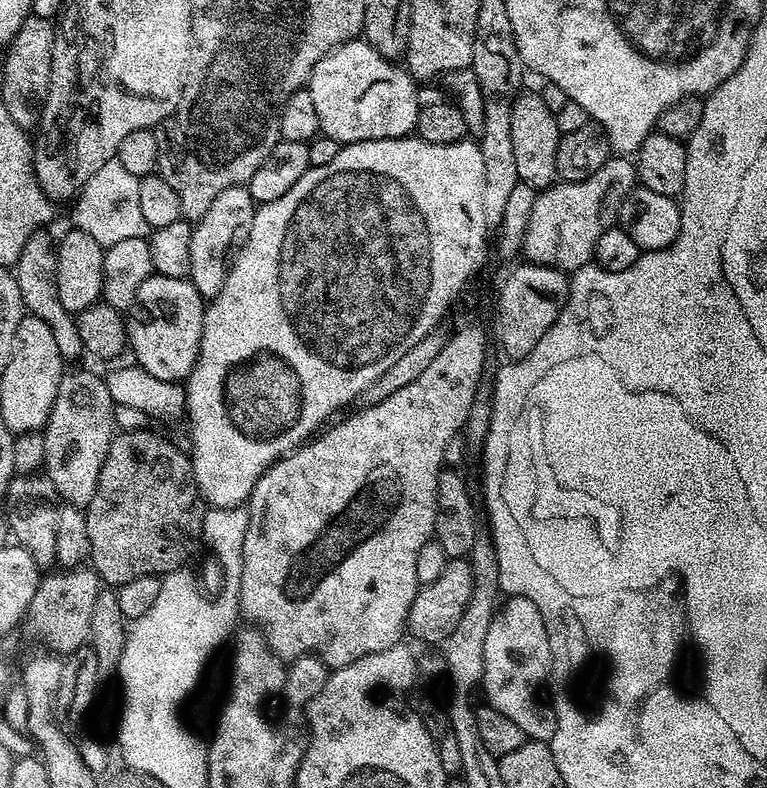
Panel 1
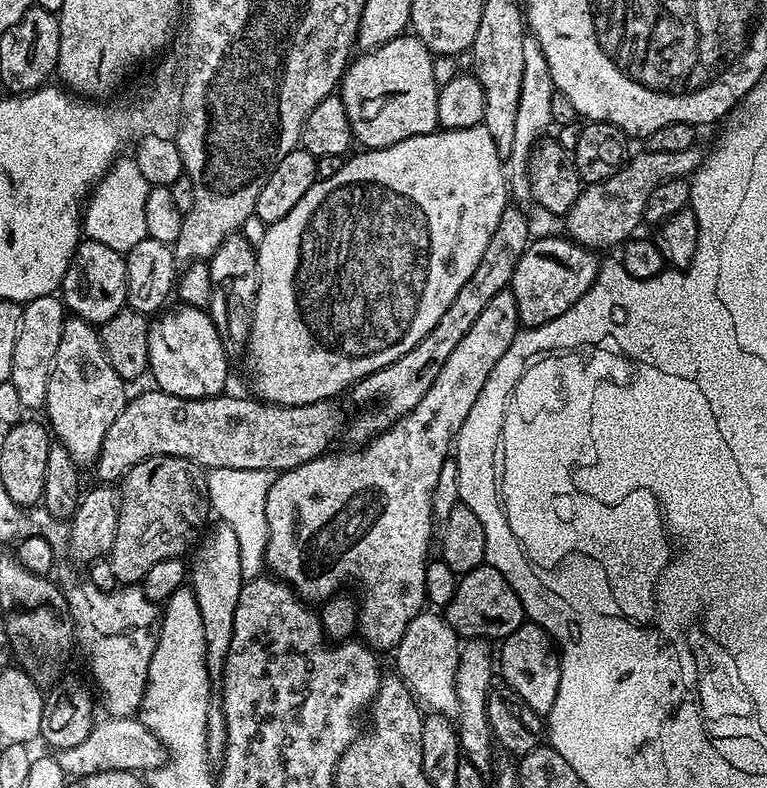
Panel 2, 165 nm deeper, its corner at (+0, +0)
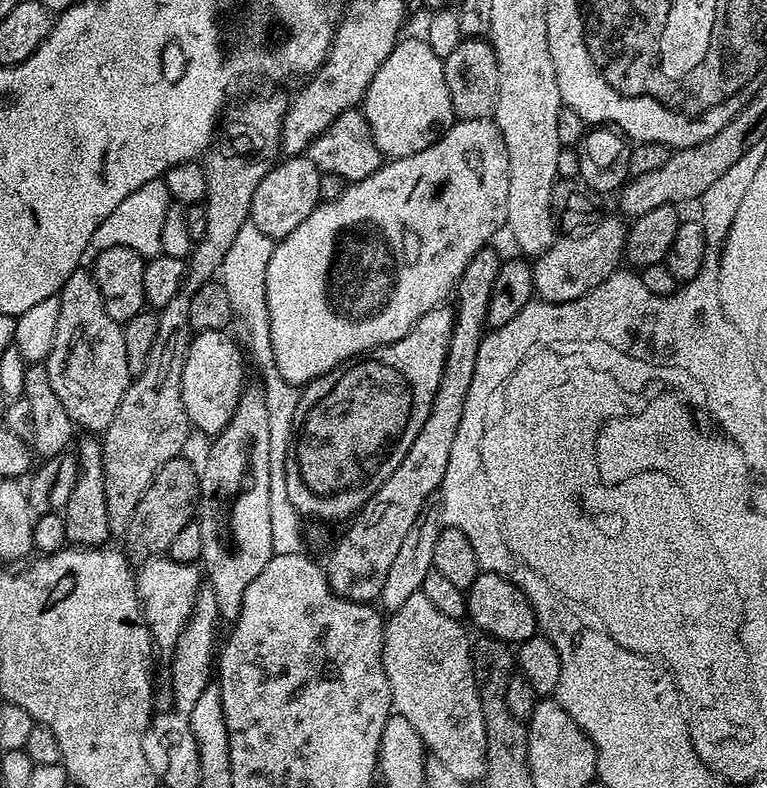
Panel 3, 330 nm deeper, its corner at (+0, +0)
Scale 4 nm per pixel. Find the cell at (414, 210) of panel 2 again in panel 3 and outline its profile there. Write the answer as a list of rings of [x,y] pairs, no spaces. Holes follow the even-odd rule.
[[[491,119],[486,120],[456,120],[452,127],[444,133],[440,139],[433,142],[429,148],[422,150],[413,156],[397,156],[389,159],[387,162],[381,163],[380,169],[374,174],[370,174],[370,178],[362,178],[361,180],[349,183],[346,191],[342,194],[342,198],[336,198],[334,202],[319,203],[315,210],[310,214],[310,218],[306,218],[306,222],[302,222],[302,226],[298,226],[290,235],[284,237],[273,247],[272,254],[268,259],[268,269],[266,270],[266,302],[270,310],[270,342],[274,350],[274,362],[277,370],[282,374],[282,378],[286,382],[303,386],[312,380],[317,380],[322,374],[326,374],[332,368],[339,368],[345,362],[351,361],[353,358],[359,357],[361,354],[370,351],[371,348],[378,348],[382,344],[389,344],[398,338],[402,338],[414,326],[414,322],[418,322],[418,318],[423,312],[428,312],[431,308],[441,307],[445,303],[444,300],[453,295],[456,284],[460,281],[460,276],[466,270],[466,266],[470,262],[470,258],[474,258],[474,254],[478,254],[478,250],[482,250],[489,243],[488,240],[495,234],[499,228],[505,227],[508,215],[506,214],[506,194],[508,193],[508,155],[504,149],[504,139],[500,133],[500,127]]]

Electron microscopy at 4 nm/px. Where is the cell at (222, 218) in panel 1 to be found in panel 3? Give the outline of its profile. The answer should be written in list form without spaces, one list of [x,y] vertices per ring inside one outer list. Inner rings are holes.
[[[245,387],[234,412],[234,418],[211,441],[212,449],[204,460],[200,473],[200,502],[198,523],[202,530],[202,572],[206,584],[212,587],[216,608],[234,622],[242,610],[242,594],[246,586],[262,574],[266,562],[273,556],[272,519],[270,518],[270,417],[266,411],[263,387]]]

